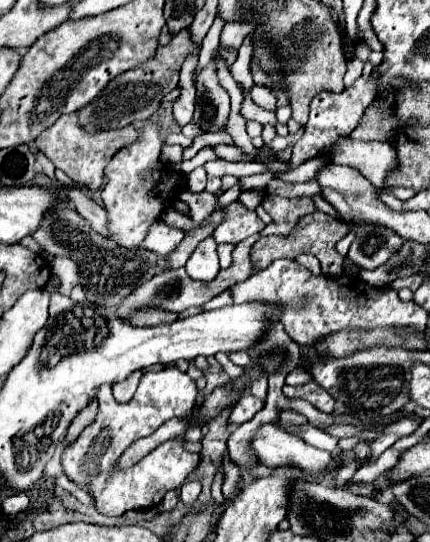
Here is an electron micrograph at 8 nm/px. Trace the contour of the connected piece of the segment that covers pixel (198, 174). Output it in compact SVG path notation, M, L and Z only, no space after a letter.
M195 168L187 178L189 178L189 190L203 190L205 188L207 174L203 168Z

